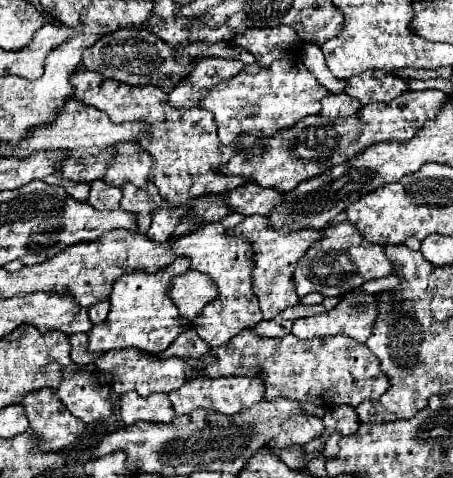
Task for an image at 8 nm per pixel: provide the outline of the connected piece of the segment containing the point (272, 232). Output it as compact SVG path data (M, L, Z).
M247 216L243 224L229 228L229 234L241 234L245 238L251 240L253 250L255 250L255 268L253 268L253 292L259 298L259 306L263 312L263 318L271 320L273 316L277 316L283 308L295 306L299 302L299 296L295 292L295 282L291 280L293 276L293 268L295 262L299 262L299 258L307 252L307 248L321 240L325 236L323 230L315 230L315 228L303 228L303 230L295 230L295 232L279 232L275 228L271 228L267 224L267 218L263 216Z

